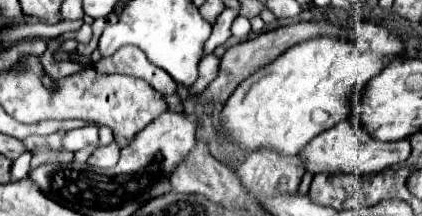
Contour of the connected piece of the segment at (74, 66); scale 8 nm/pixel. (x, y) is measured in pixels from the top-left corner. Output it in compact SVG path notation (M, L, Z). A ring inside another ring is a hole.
M77 31L64 33L57 39L50 40L47 44L46 52L41 57L41 63L45 72L56 80L69 76L73 73L77 73L85 68L82 64L78 62L71 63L71 65L60 65L54 58L54 53L57 50L57 48L65 40L73 39L73 37L71 37L73 33L77 33Z

